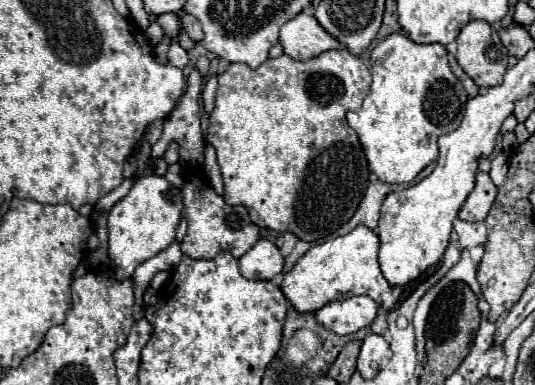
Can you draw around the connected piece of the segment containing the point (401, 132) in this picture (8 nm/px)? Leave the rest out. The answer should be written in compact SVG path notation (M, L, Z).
M399 32L387 36L373 48L371 76L371 90L365 96L363 106L355 112L349 112L347 122L359 136L369 162L369 170L375 172L381 182L407 184L437 158L437 138L459 128L469 96L449 68L447 50L443 44L415 44Z

